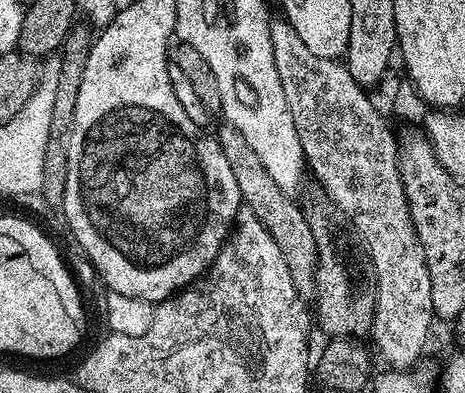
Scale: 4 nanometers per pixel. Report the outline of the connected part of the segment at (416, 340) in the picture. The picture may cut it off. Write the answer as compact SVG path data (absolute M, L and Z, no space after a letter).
M274 16L269 23L269 33L271 35L272 53L275 58L275 69L279 76L279 83L283 88L283 95L286 98L288 109L291 112L291 119L295 124L295 131L299 136L300 147L303 149L305 155L305 162L308 170L313 173L320 185L323 186L324 191L327 193L326 198L340 208L342 212L350 219L352 228L363 237L373 271L375 273L375 289L373 289L374 296L374 310L373 310L373 323L371 329L371 340L379 346L381 354L385 355L388 363L395 369L409 369L412 368L414 363L421 355L423 347L427 343L427 335L431 327L431 323L435 321L433 313L433 302L431 301L431 281L430 274L427 273L425 251L422 249L421 242L418 240L418 235L415 233L413 222L411 221L410 206L407 205L406 190L403 189L402 175L398 169L399 141L395 139L392 129L389 127L388 118L375 111L371 106L371 101L368 92L351 77L351 73L344 62L325 57L316 57L315 53L308 49L307 45L303 45L303 41L299 38L299 33L290 25L288 19L279 16Z

